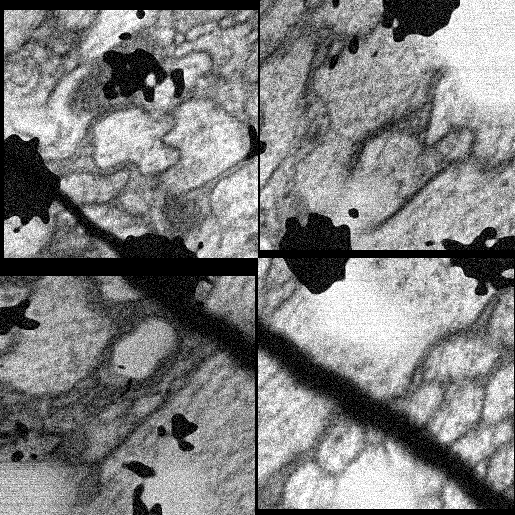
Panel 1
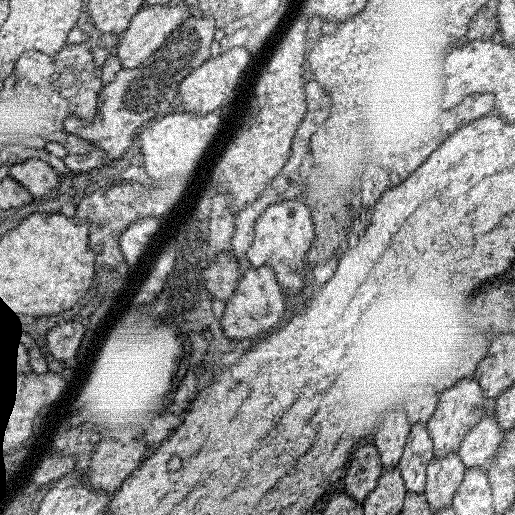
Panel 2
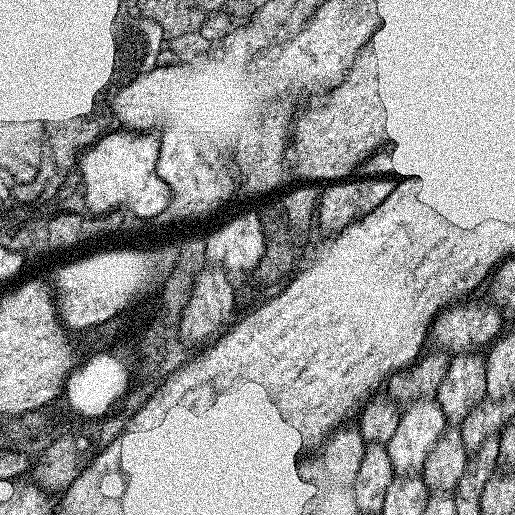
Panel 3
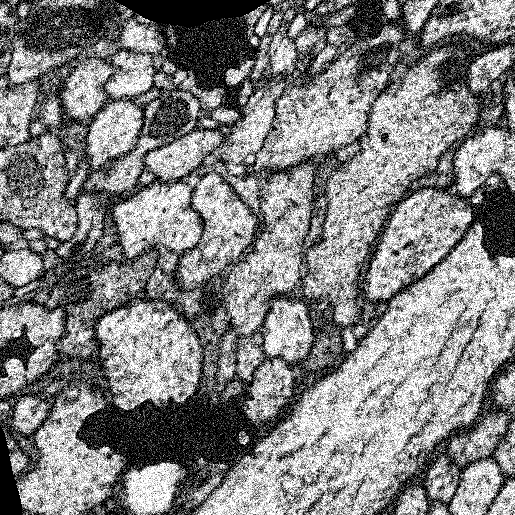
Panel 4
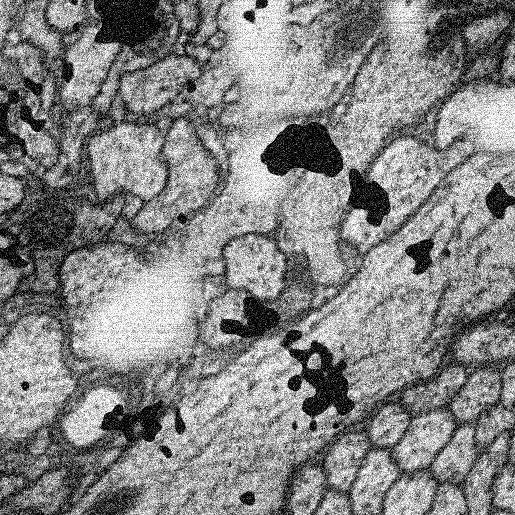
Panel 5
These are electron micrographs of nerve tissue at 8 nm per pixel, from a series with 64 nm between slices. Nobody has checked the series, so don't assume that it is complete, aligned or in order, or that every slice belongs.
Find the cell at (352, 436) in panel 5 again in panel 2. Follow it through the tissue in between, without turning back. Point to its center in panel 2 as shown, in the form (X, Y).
(390, 439)

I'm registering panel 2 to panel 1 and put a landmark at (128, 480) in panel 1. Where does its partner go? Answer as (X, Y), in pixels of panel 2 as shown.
(157, 503)

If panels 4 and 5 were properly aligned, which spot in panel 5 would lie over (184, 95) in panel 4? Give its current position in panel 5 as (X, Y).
(167, 13)

